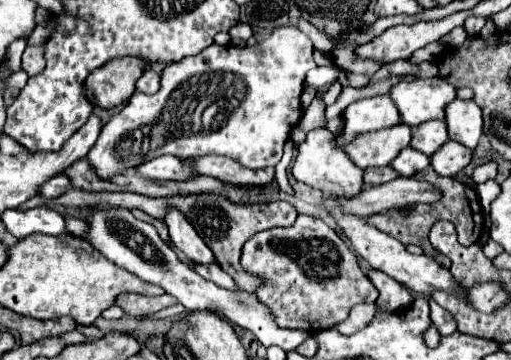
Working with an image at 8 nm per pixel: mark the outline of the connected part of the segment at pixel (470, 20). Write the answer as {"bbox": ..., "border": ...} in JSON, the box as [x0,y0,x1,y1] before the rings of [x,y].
{"bbox":[464,16,487,35],"border":[[[470,16],[464,22],[464,29],[469,35],[478,35],[485,25],[487,17]]]}

